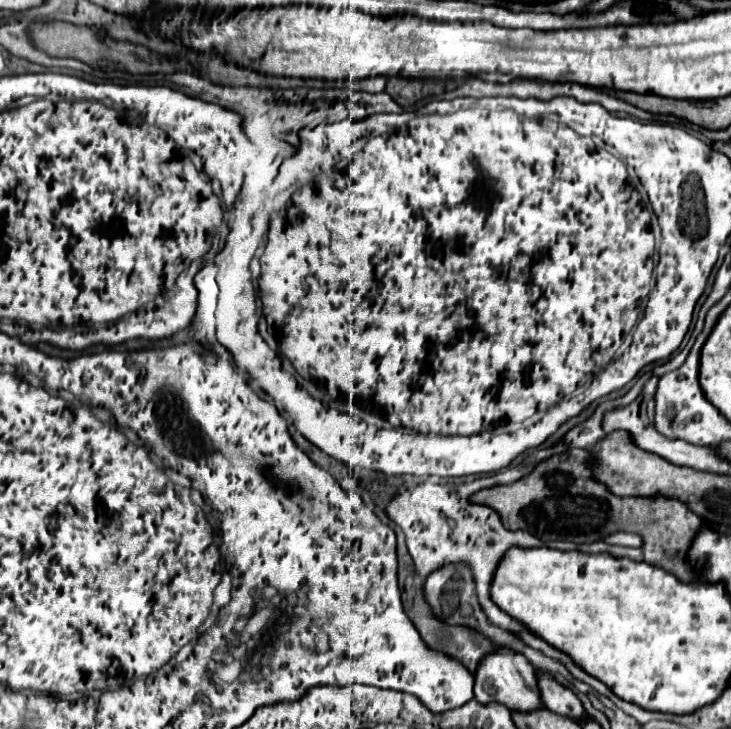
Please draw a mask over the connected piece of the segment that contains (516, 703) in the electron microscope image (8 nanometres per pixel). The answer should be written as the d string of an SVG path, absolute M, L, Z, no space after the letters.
M502 645L502 647L494 647L492 651L488 651L480 659L474 677L476 677L474 693L480 703L498 701L498 703L506 705L508 709L516 709L516 711L532 711L532 709L542 707L540 691L536 685L536 673L532 669L530 661L524 655L512 651L510 647Z

